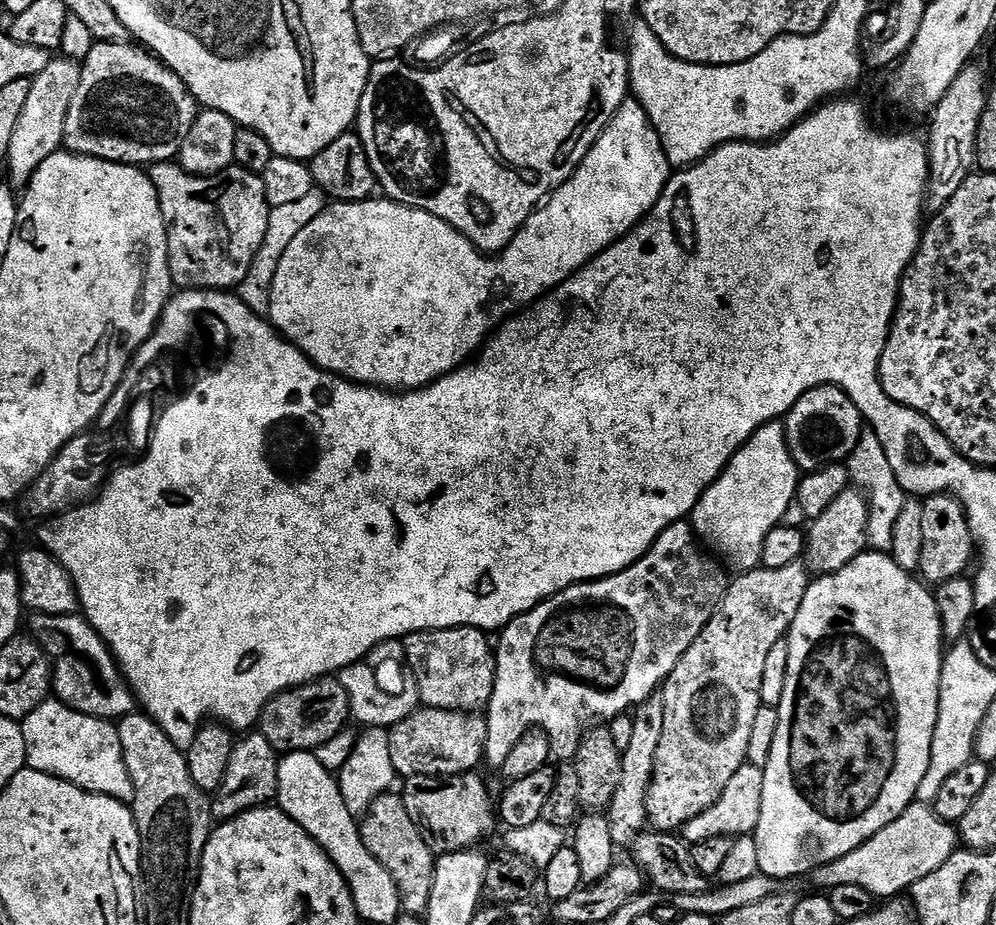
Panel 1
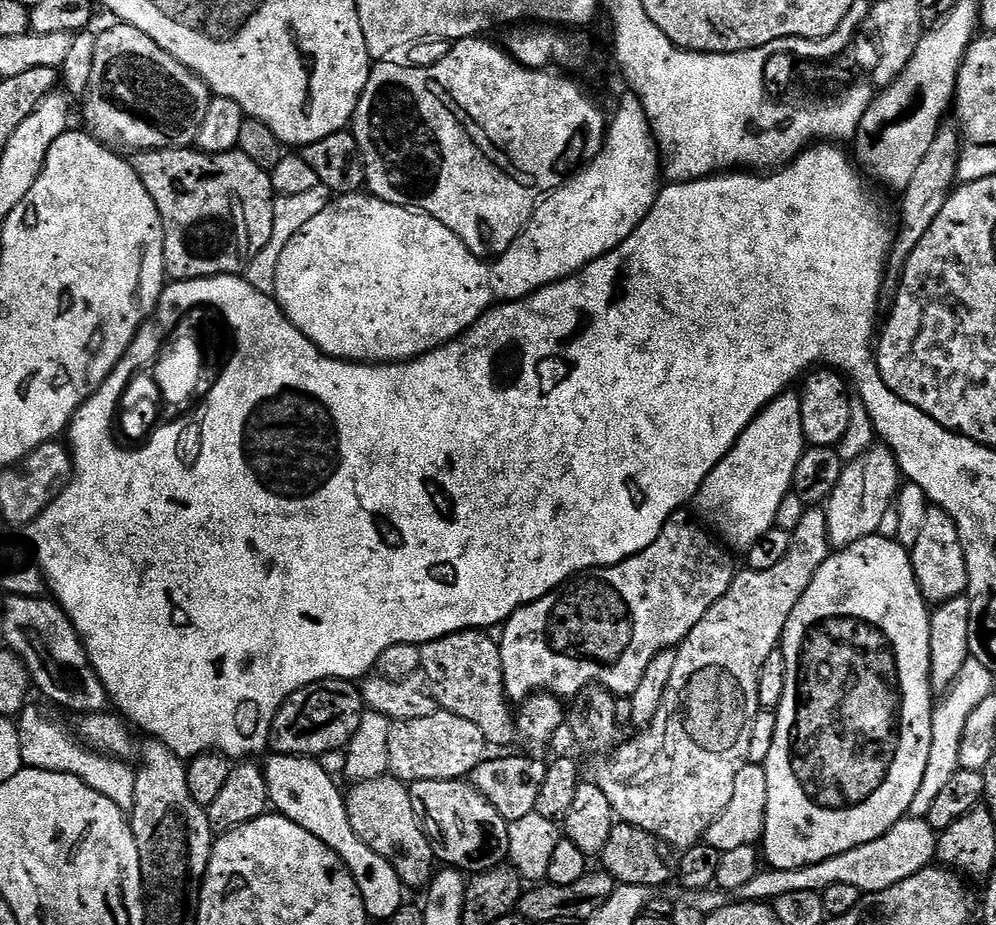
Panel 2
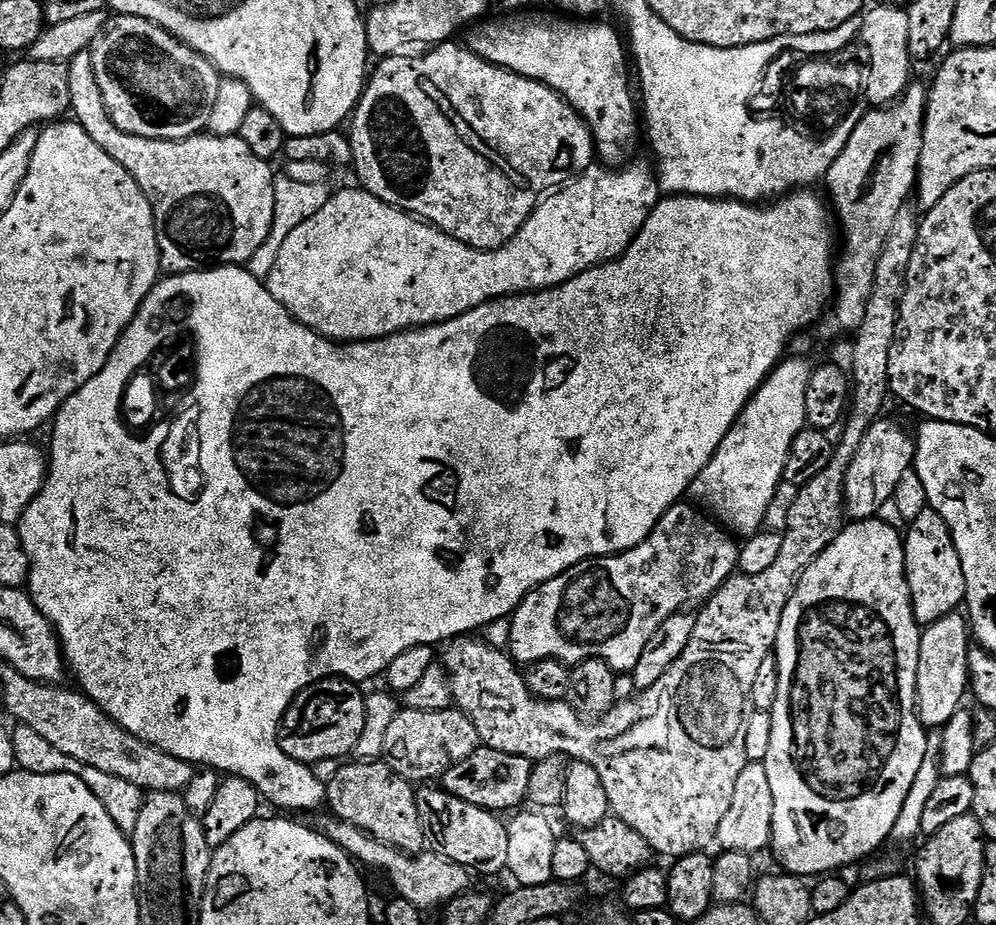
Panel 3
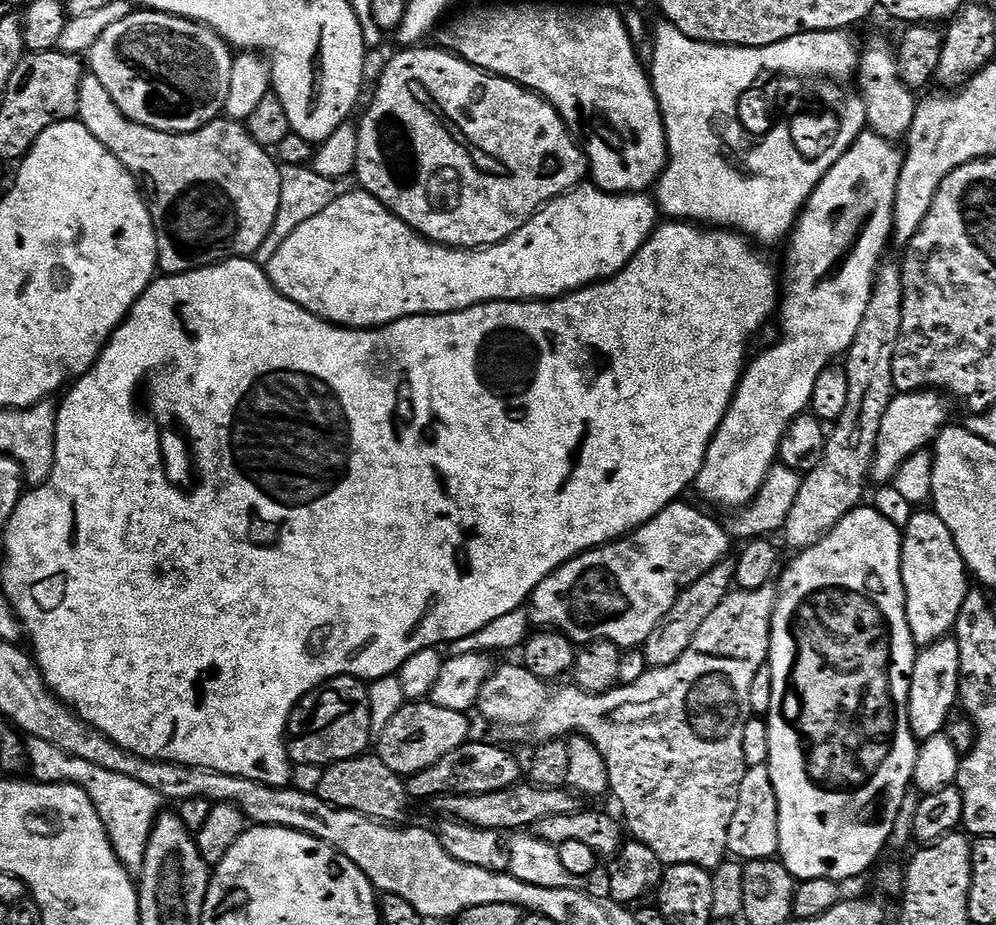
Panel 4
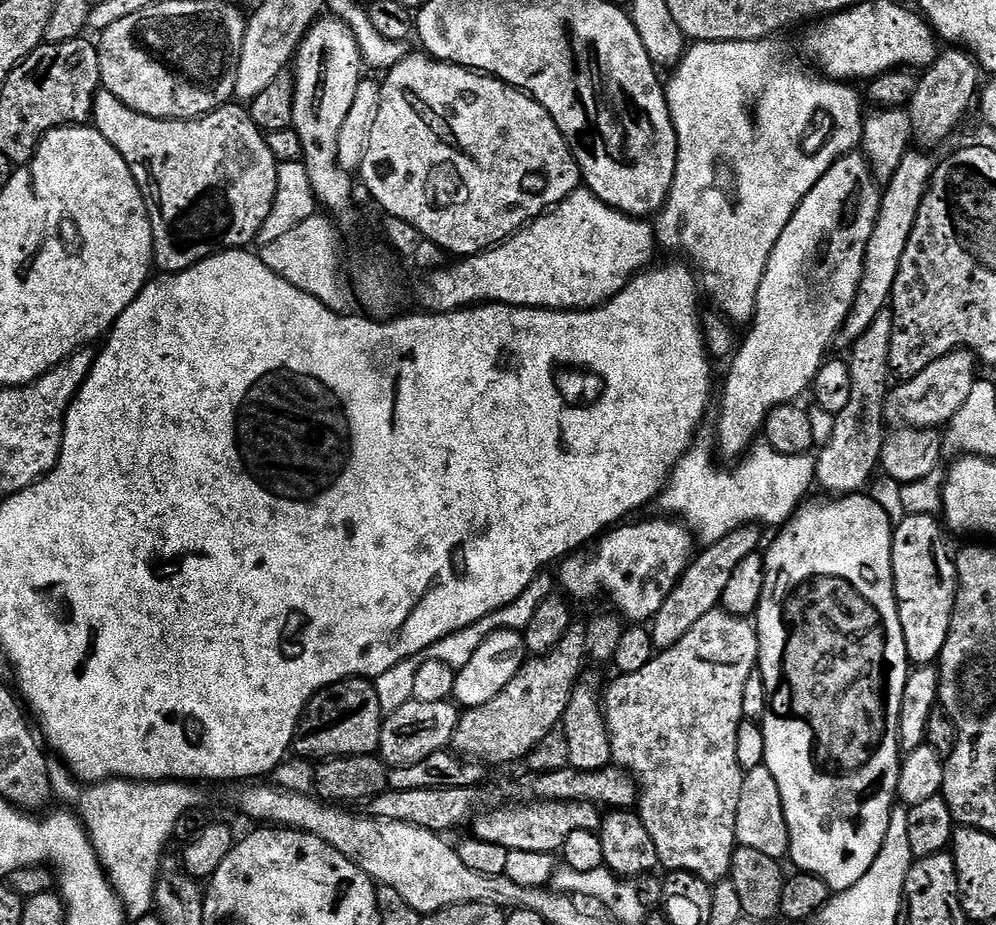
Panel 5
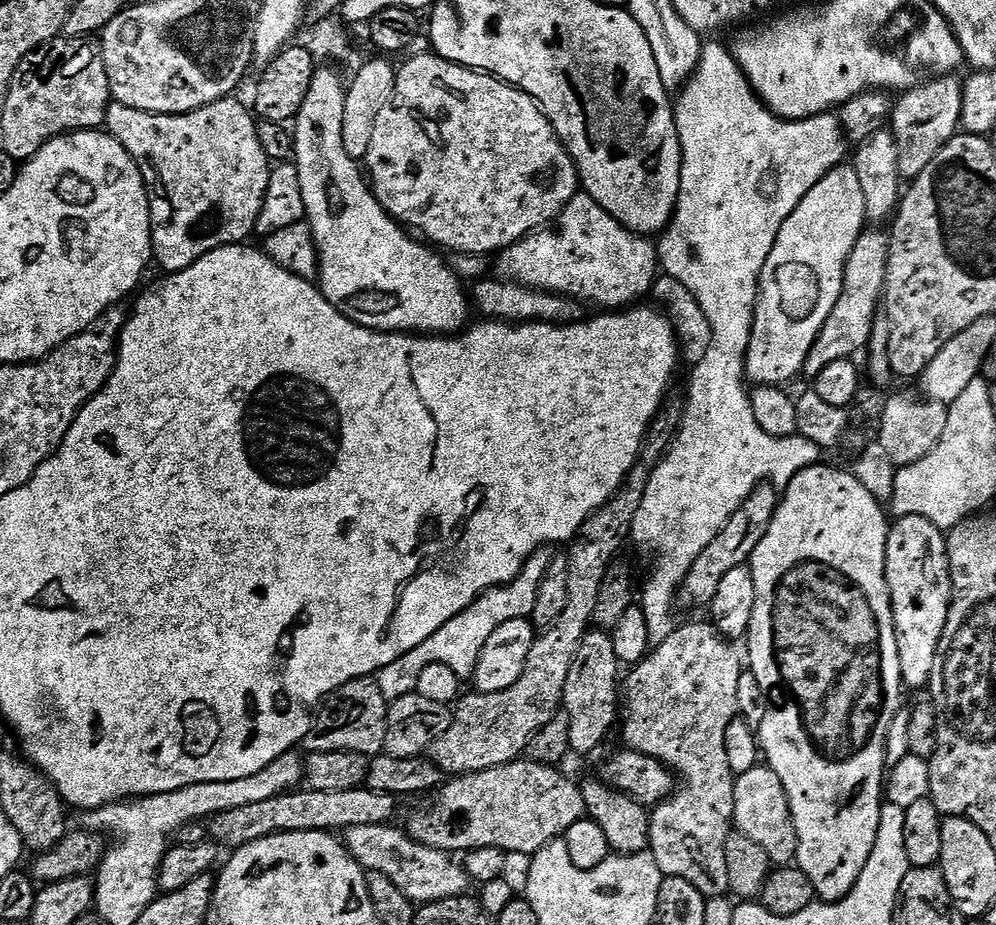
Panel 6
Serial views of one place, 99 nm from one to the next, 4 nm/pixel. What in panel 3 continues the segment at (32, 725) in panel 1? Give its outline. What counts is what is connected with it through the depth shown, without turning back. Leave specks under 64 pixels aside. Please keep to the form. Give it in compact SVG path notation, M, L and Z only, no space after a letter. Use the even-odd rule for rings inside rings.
M16 724L11 729L11 733L12 749L16 759L16 768L19 771L30 774L74 774L78 778L82 778L82 782L86 782L86 786L90 786L90 790L98 798L98 802L102 802L102 806L106 806L106 814L110 814L110 818L114 818L118 827L125 834L135 831L138 826L138 816L142 814L146 799L146 793L142 789L138 786L130 786L130 782L122 782L122 778L114 778L114 774L102 774L102 770L94 770L94 766L82 766L82 762L76 761L75 758L66 758L66 754L54 750L54 746L50 746L50 742L46 742L46 738L34 734L34 730L30 730L30 726Z

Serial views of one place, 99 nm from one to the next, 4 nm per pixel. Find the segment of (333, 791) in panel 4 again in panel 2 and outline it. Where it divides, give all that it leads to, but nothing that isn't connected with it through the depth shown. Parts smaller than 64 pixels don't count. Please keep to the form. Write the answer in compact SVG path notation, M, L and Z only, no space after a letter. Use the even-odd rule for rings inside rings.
M389 774L368 781L367 784L352 784L346 792L344 805L354 826L354 834L362 838L374 854L386 858L394 866L396 877L405 889L427 889L434 875L432 847L424 833L420 819L414 814L414 802L410 802L409 785Z

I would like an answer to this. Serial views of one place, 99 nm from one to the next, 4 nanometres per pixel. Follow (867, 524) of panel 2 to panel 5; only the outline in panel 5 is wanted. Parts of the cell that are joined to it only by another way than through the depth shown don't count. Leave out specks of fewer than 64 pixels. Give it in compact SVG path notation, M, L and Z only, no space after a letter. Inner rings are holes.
M957 350L930 362L922 374L913 380L897 383L884 400L884 418L889 425L901 428L935 428L947 425L958 414L962 402L970 395L970 390L978 379L978 361L971 352Z

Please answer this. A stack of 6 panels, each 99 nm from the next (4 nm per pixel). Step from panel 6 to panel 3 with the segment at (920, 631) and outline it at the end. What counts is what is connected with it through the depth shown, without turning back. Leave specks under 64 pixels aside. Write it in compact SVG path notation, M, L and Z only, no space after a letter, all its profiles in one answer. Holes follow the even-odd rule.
M932 508L922 510L918 518L908 525L908 533L903 533L904 541L904 573L908 579L908 593L912 596L912 613L916 616L916 623L927 626L938 622L946 614L957 611L964 604L966 578L962 574L962 562L958 558L958 550L954 546L954 538L950 538L950 530L946 522Z

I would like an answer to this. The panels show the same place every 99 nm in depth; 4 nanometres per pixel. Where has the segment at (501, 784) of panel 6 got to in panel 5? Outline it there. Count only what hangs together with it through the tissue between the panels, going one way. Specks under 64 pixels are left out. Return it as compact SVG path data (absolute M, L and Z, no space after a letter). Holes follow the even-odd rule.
M539 800L533 804L513 803L511 806L496 806L485 810L472 821L471 835L482 842L502 846L507 852L530 850L533 854L556 854L563 849L566 838L577 830L599 833L602 819L601 809L585 800L578 802L554 802Z

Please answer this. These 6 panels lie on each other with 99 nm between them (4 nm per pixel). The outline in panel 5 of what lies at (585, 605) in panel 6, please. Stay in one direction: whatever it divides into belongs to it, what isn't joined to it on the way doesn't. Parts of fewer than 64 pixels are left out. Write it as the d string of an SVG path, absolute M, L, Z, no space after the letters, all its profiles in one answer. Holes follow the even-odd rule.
M573 622L566 638L562 638L562 642L545 656L532 656L498 698L486 702L486 706L461 711L460 725L456 728L451 747L459 755L479 760L485 766L523 761L528 752L546 738L546 734L557 731L587 660L586 627L583 623Z

